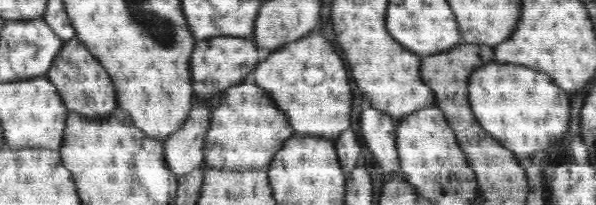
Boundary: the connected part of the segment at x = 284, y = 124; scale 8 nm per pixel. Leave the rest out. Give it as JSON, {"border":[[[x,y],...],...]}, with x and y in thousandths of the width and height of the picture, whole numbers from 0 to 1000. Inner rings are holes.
{"border":[[[424,351],[401,410],[366,463],[371,478],[351,585],[341,790],[347,820],[413,834],[445,824],[482,683],[495,663],[480,546],[466,527],[451,449],[428,405]]]}

